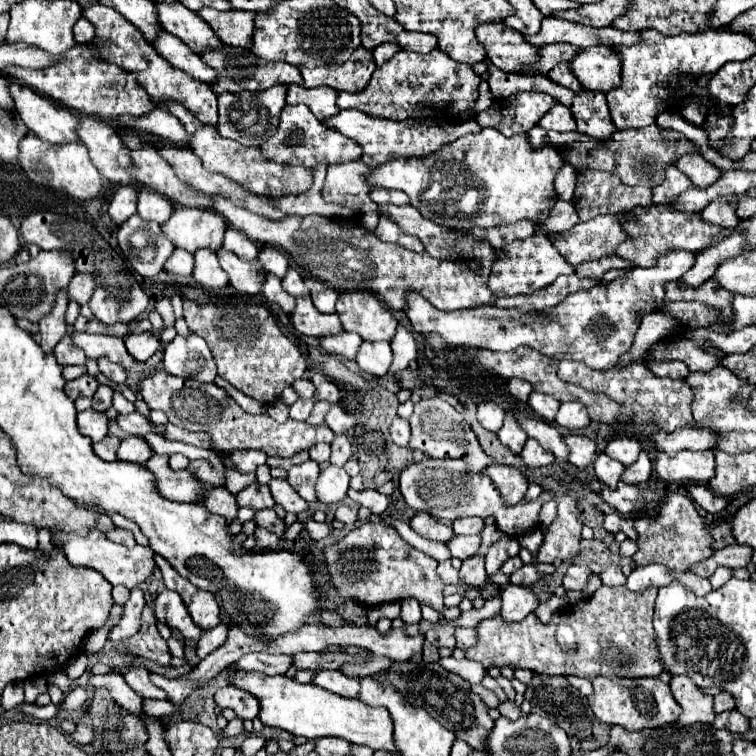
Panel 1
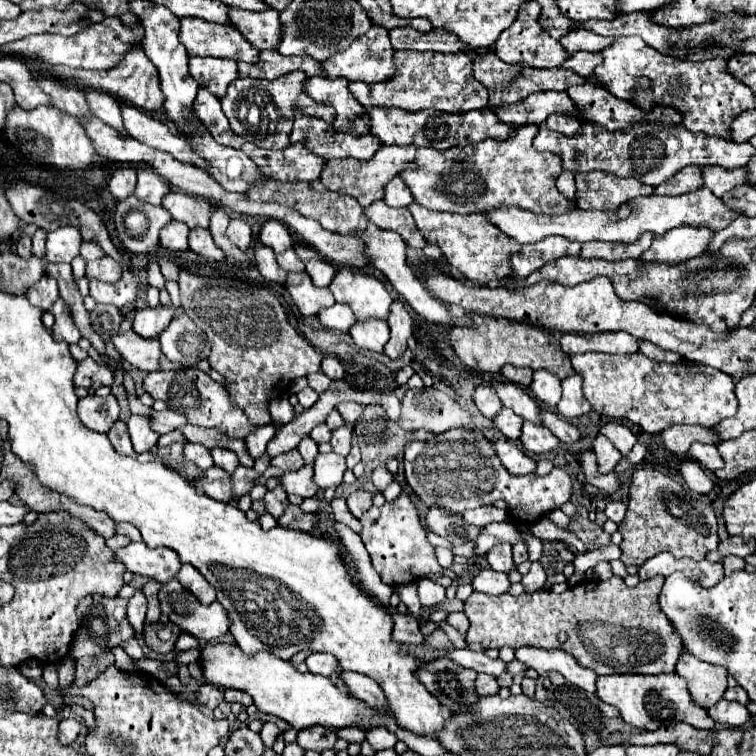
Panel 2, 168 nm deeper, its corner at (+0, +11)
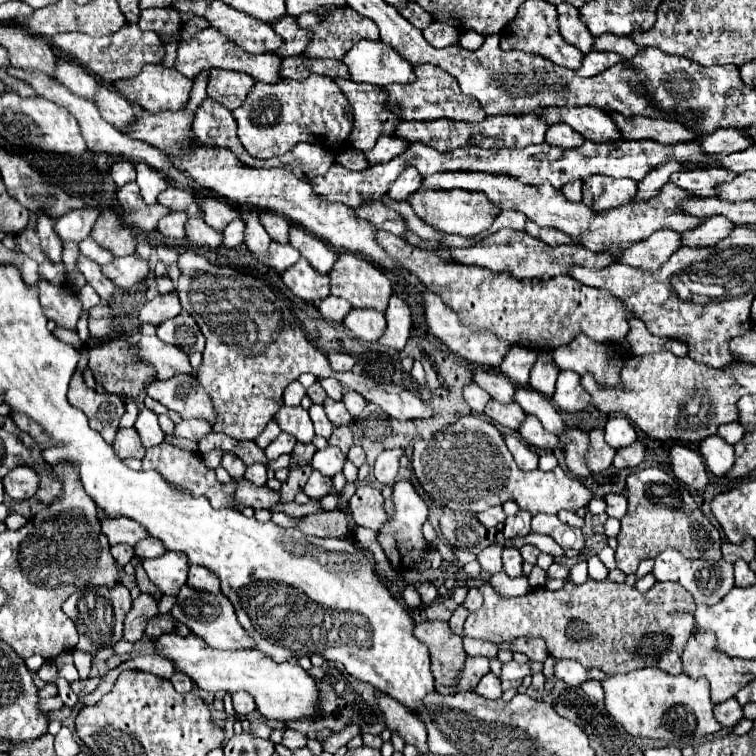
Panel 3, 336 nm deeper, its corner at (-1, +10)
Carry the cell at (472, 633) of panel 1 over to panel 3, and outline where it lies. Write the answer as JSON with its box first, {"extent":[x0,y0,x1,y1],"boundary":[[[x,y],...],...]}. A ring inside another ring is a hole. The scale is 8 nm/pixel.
{"extent":[450,606,468,636],"boundary":[[[458,606],[456,610],[454,610],[454,614],[452,614],[452,618],[450,618],[450,628],[452,628],[452,632],[456,632],[456,634],[460,634],[462,636],[462,628],[464,628],[464,622],[466,622],[466,616],[468,616],[468,610],[464,610],[462,606]]]}

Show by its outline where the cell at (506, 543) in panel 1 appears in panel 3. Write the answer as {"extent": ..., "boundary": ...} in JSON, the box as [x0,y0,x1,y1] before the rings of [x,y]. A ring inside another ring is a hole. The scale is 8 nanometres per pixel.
{"extent":[502,548,522,578],"boundary":[[[504,548],[502,550],[502,564],[504,564],[504,572],[510,578],[522,576],[522,558],[520,558],[520,552],[516,548]]]}

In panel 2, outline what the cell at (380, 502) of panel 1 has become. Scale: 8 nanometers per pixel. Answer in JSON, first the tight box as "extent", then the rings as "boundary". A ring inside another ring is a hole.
{"extent":[371,465,393,491],"boundary":[[[379,465],[379,467],[373,471],[371,479],[373,479],[373,485],[375,485],[379,491],[385,491],[385,487],[393,481],[393,475],[387,471],[385,465]]]}

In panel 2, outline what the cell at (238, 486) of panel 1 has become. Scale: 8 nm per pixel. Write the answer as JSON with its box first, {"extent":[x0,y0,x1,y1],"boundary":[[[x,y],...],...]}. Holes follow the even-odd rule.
{"extent":[183,425,253,467],"boundary":[[[185,425],[183,435],[187,437],[189,443],[199,443],[207,449],[213,447],[221,447],[221,449],[229,449],[233,453],[237,453],[239,463],[245,467],[253,467],[253,459],[249,457],[247,449],[245,449],[245,441],[239,439],[229,439],[225,433],[221,433],[219,429],[207,429],[207,427],[195,427],[195,425]]]}

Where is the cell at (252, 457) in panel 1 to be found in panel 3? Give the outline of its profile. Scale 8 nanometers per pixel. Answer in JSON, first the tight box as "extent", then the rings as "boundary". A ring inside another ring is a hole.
{"extent":[254,420,280,448],"boundary":[[[270,420],[268,426],[264,428],[264,432],[262,432],[254,442],[256,442],[260,448],[266,448],[278,434],[280,434],[280,426],[278,426],[274,420]]]}

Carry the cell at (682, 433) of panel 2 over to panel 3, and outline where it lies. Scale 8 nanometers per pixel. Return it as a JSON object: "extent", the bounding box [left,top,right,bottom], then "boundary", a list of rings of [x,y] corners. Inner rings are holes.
{"extent":[716,422,744,444],"boundary":[[[732,422],[732,424],[726,424],[726,426],[720,426],[716,436],[720,436],[722,440],[730,442],[730,444],[736,444],[742,436],[744,436],[744,430],[742,426],[738,426],[738,422]]]}

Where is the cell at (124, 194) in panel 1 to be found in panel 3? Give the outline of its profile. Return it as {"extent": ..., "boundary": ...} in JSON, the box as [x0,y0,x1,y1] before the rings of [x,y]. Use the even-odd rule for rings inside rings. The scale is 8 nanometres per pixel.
{"extent":[112,160,136,188],"boundary":[[[120,160],[116,164],[112,164],[112,180],[116,182],[118,188],[130,184],[136,180],[136,170],[134,170],[134,164],[128,162],[128,160]]]}

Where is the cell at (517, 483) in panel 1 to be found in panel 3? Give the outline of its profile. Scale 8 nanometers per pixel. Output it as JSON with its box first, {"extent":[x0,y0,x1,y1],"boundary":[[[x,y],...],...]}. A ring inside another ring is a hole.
{"extent":[504,434,538,470],"boundary":[[[508,434],[504,440],[506,440],[506,446],[512,452],[520,470],[536,470],[538,468],[538,454],[526,442],[522,442],[522,438],[518,438],[516,434]]]}

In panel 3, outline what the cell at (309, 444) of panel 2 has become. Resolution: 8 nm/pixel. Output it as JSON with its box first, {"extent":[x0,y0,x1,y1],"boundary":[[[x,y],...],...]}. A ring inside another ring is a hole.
{"extent":[274,406,314,444],"boundary":[[[282,406],[274,420],[278,422],[278,426],[284,430],[284,432],[290,432],[292,436],[296,436],[298,442],[302,444],[312,444],[312,438],[314,438],[314,426],[310,422],[310,416],[308,412],[302,408],[302,406],[296,406],[296,408],[290,408],[290,406]]]}

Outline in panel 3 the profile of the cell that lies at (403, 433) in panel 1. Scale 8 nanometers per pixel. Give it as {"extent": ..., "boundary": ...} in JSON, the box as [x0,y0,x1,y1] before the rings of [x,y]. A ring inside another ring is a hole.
{"extent":[266,432,294,460],"boundary":[[[280,432],[280,436],[266,448],[266,456],[268,456],[268,460],[274,460],[274,458],[278,458],[278,456],[282,456],[282,454],[290,454],[292,452],[292,448],[294,448],[294,436],[292,434],[288,434],[288,432]]]}

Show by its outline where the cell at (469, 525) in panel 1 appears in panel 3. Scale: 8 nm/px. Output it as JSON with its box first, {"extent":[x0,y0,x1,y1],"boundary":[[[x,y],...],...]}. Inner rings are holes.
{"extent":[476,506,506,528],"boundary":[[[492,506],[492,508],[488,508],[488,510],[480,512],[480,514],[476,514],[476,518],[480,520],[480,524],[482,524],[482,526],[490,528],[490,526],[500,524],[500,522],[506,518],[506,514],[502,512],[502,506]]]}

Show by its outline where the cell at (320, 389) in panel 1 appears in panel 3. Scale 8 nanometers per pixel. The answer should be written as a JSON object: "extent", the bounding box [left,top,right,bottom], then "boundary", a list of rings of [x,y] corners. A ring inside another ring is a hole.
{"extent":[328,352,354,372],"boundary":[[[344,352],[330,354],[328,356],[328,362],[330,362],[332,370],[336,370],[336,372],[348,372],[354,366],[354,358],[350,354],[344,354]]]}

